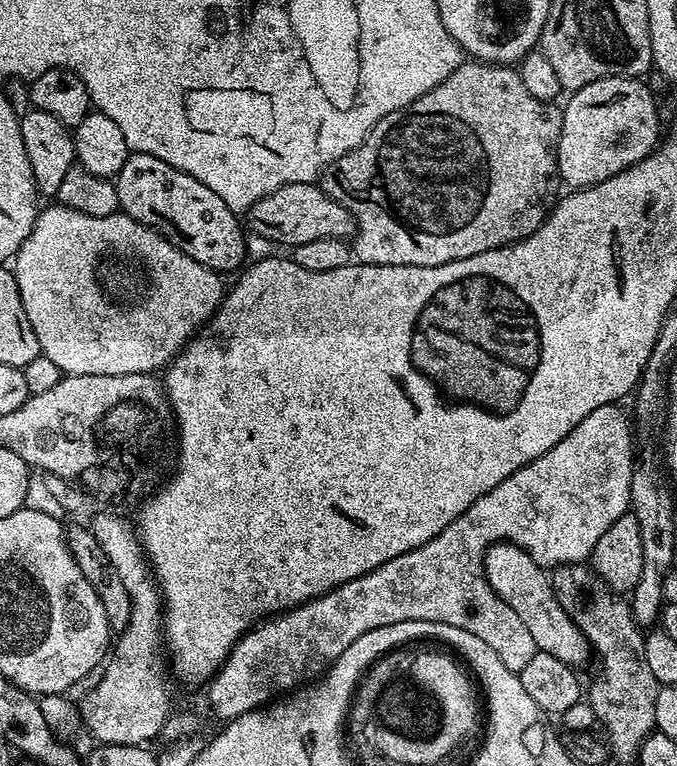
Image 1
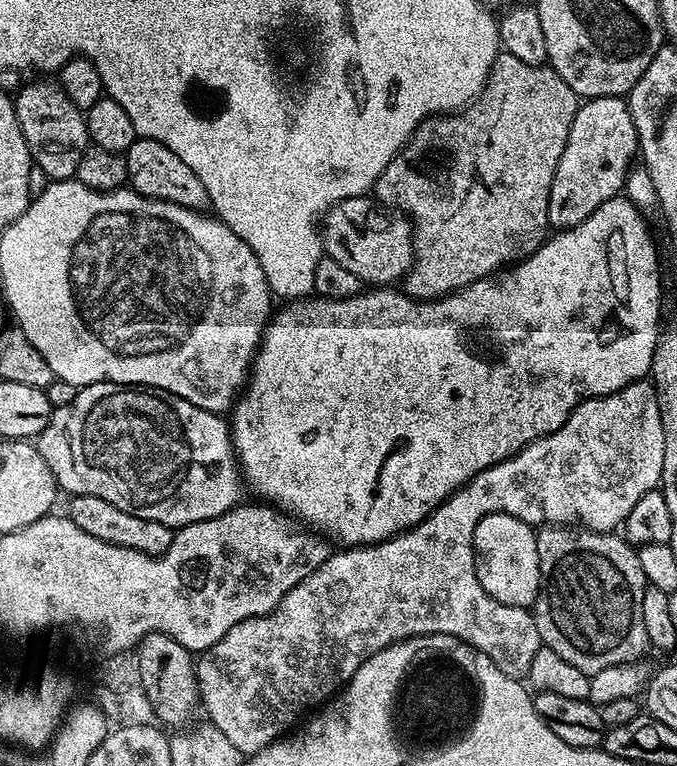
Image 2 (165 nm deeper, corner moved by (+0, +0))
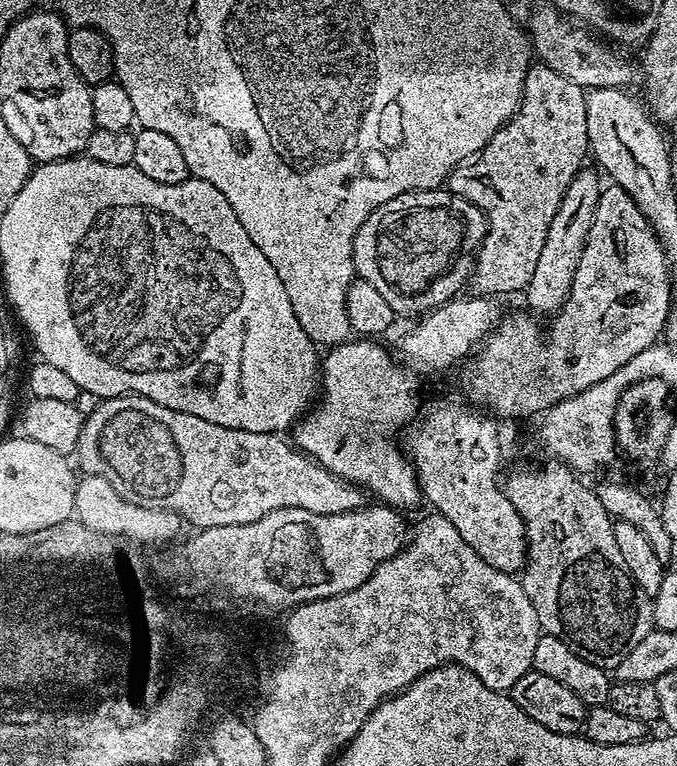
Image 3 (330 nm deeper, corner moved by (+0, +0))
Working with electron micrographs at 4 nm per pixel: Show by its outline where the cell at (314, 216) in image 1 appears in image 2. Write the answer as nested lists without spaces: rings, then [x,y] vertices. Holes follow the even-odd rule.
[[[368,196],[346,198],[324,213],[322,243],[326,255],[358,274],[368,286],[395,285],[403,281],[412,267],[412,221],[403,214],[385,210]]]

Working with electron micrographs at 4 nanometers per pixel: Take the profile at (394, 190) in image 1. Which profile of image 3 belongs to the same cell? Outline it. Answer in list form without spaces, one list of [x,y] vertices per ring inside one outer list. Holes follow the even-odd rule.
[[[536,62],[529,67],[524,79],[524,92],[520,96],[520,107],[511,120],[490,138],[490,142],[475,157],[460,164],[448,175],[446,187],[478,206],[488,220],[488,232],[480,243],[480,250],[474,257],[474,271],[470,284],[479,295],[500,298],[503,292],[523,293],[528,287],[534,269],[538,267],[538,257],[542,245],[550,231],[550,222],[558,214],[558,202],[566,194],[566,186],[585,167],[584,156],[589,155],[586,134],[586,92],[570,78],[562,78],[558,70]]]

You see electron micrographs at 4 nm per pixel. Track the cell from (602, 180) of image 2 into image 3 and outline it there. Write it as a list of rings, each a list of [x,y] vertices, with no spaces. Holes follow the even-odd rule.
[[[581,170],[570,182],[570,186],[566,186],[566,194],[562,194],[562,202],[558,202],[558,214],[554,214],[554,222],[550,222],[550,231],[546,234],[542,254],[538,257],[538,267],[534,269],[526,289],[527,307],[533,313],[559,312],[574,286],[574,274],[578,274],[578,262],[582,262],[582,250],[586,250],[586,238],[590,234],[602,191],[601,173],[588,171]]]

